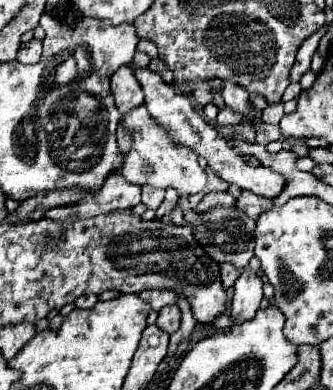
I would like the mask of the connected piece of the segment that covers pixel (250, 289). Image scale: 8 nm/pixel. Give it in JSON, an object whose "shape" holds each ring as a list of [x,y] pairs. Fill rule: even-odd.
{"shape":[[[244,270],[240,278],[234,284],[234,298],[232,298],[232,318],[238,322],[246,322],[254,318],[264,294],[262,294],[262,280],[252,274],[250,270]]]}

